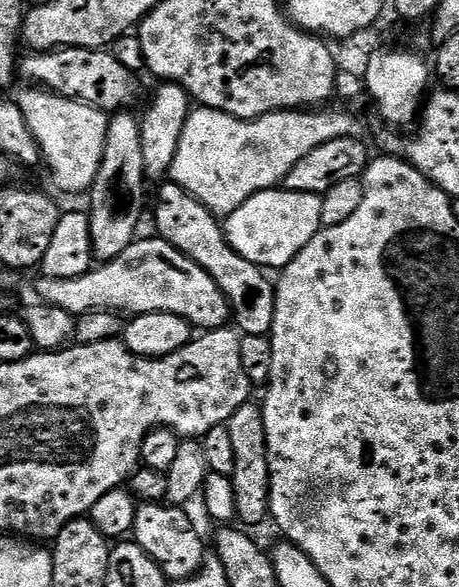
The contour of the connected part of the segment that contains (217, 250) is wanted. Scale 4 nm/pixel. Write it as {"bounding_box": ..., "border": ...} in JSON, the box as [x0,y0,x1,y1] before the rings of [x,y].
{"bounding_box":[152,183,277,335],"border":[[[180,183],[163,186],[157,193],[157,201],[157,209],[152,210],[157,221],[157,236],[171,243],[213,276],[223,295],[229,298],[232,320],[243,335],[267,335],[275,323],[277,290],[274,282],[265,278],[268,277],[266,270],[235,252],[225,237],[222,222]]]}

